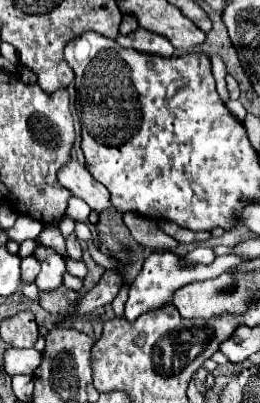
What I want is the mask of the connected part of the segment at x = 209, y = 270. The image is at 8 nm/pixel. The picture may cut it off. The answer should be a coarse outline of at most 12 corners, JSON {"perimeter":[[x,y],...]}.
{"perimeter":[[154,253],[134,279],[126,319],[166,305],[178,287],[240,265],[236,255],[210,265],[180,265]]}

